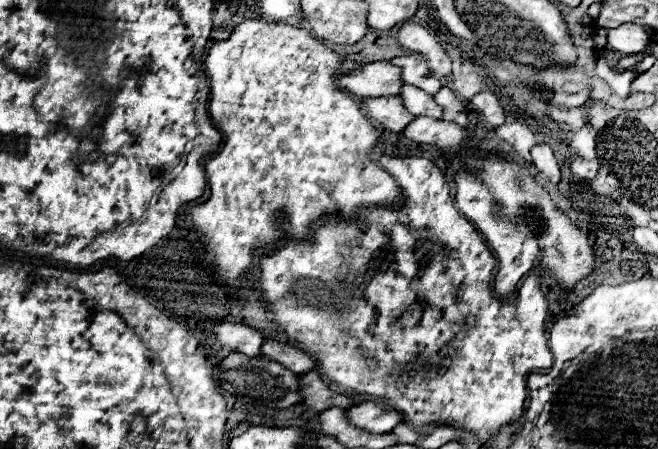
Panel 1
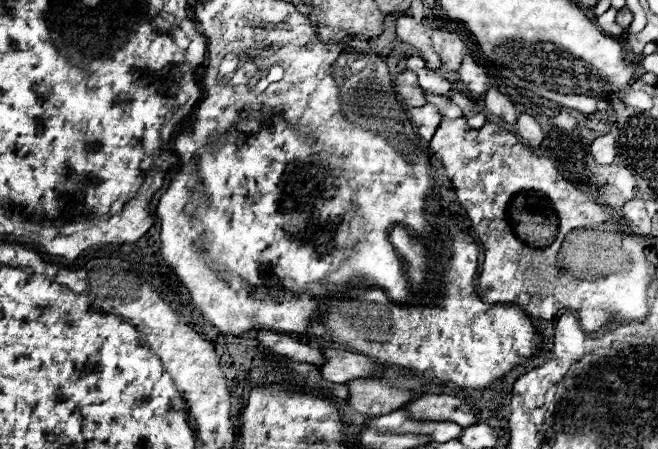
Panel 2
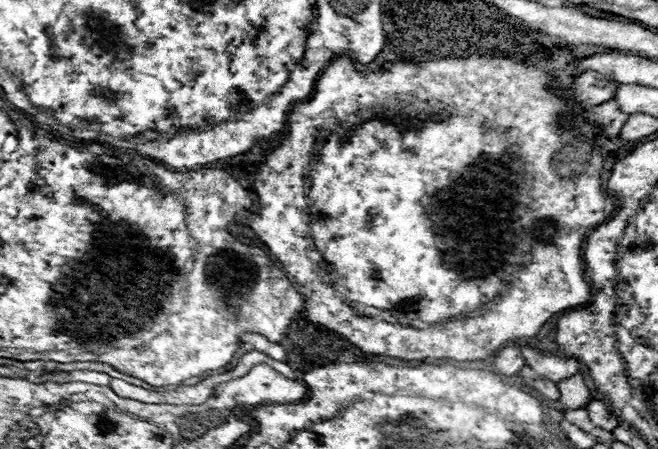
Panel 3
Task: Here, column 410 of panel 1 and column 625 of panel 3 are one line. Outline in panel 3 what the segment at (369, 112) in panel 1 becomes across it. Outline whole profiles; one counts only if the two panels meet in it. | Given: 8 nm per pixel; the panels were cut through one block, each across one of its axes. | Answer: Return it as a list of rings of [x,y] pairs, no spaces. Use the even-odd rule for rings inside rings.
[[[608,100],[608,104],[598,104],[596,108],[582,110],[582,118],[586,120],[596,120],[596,124],[602,128],[606,136],[618,136],[620,128],[628,120],[628,114],[620,112],[614,100]]]

